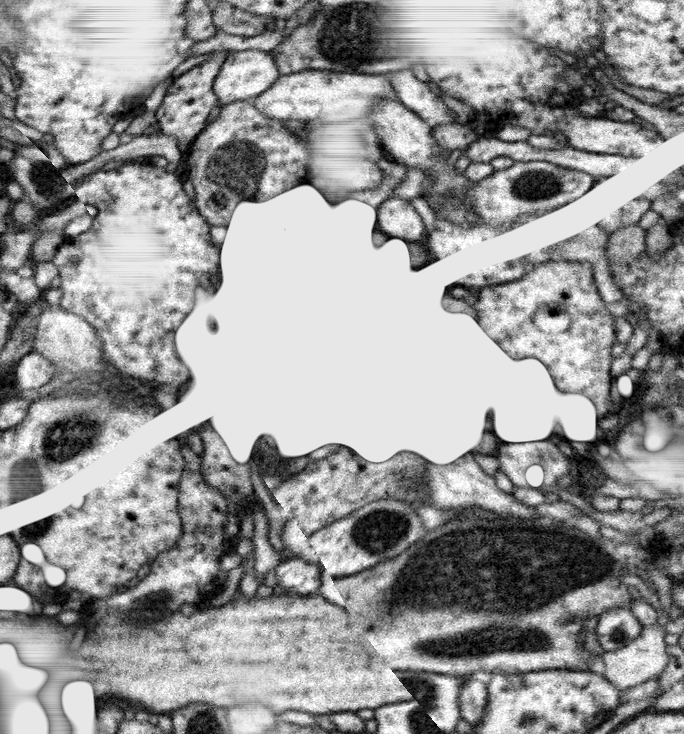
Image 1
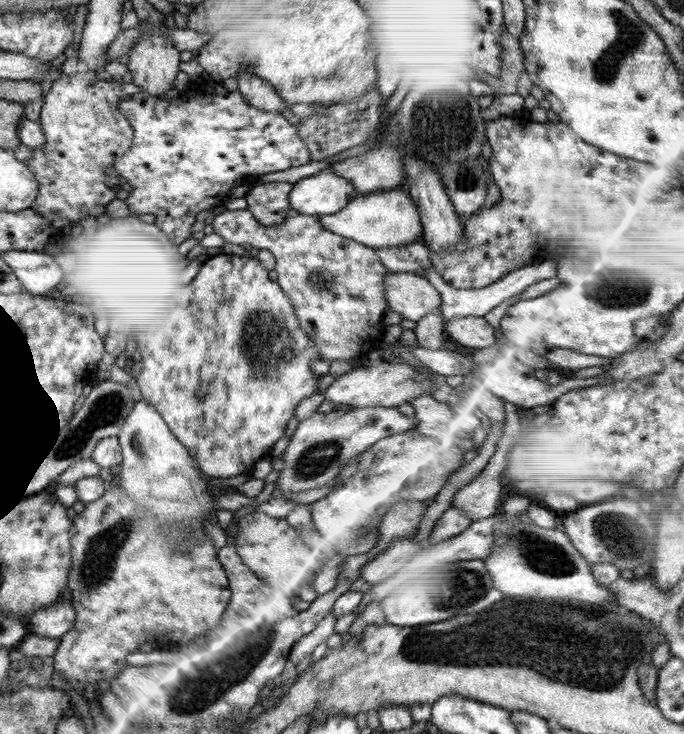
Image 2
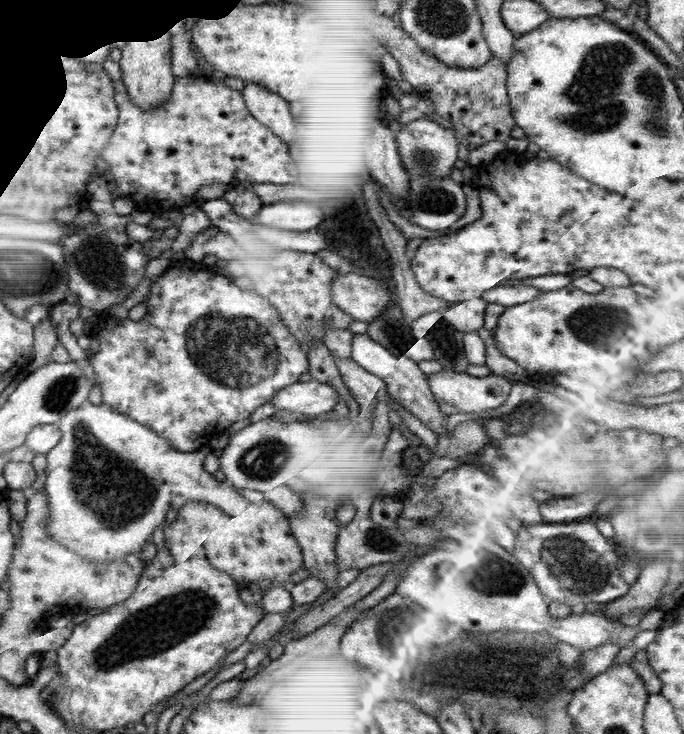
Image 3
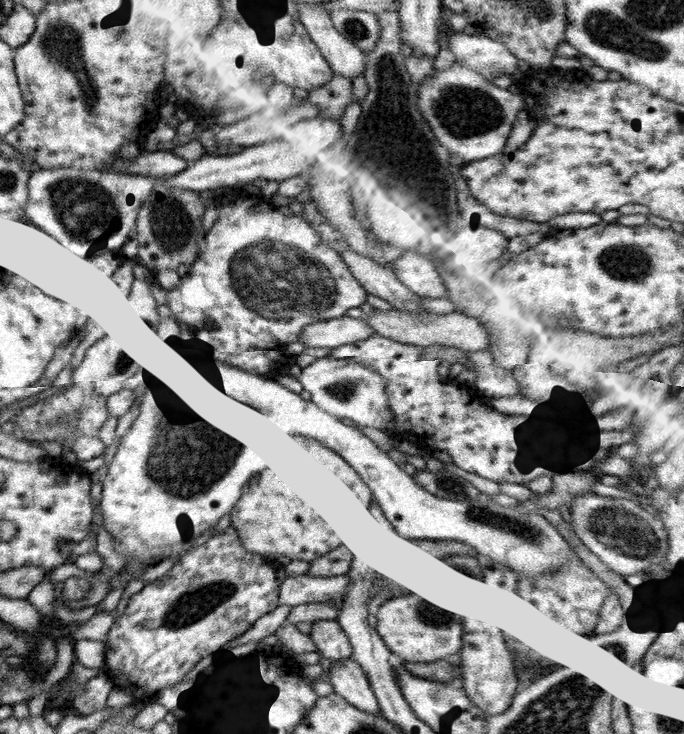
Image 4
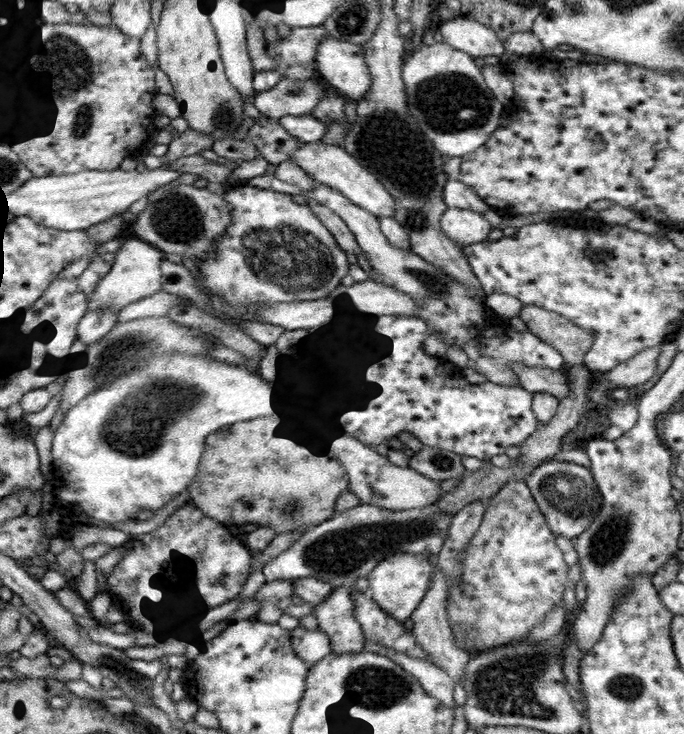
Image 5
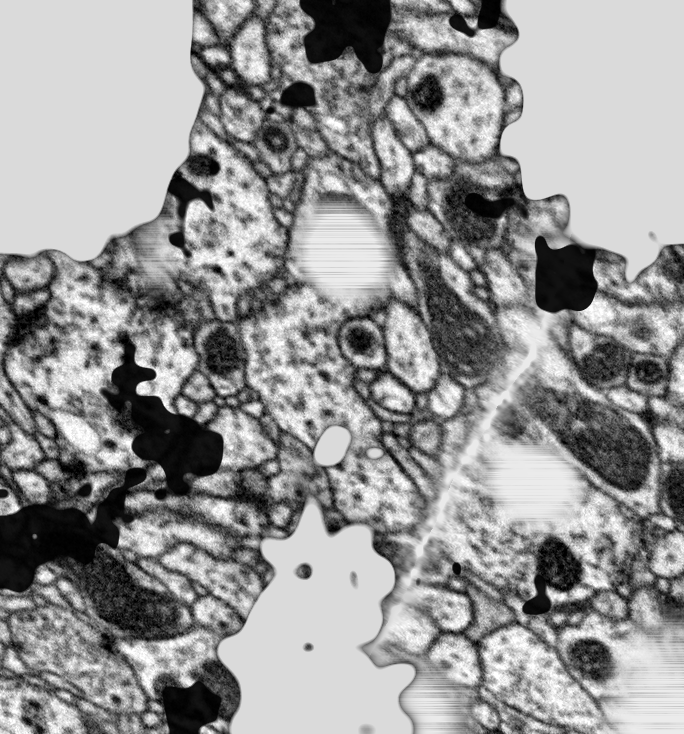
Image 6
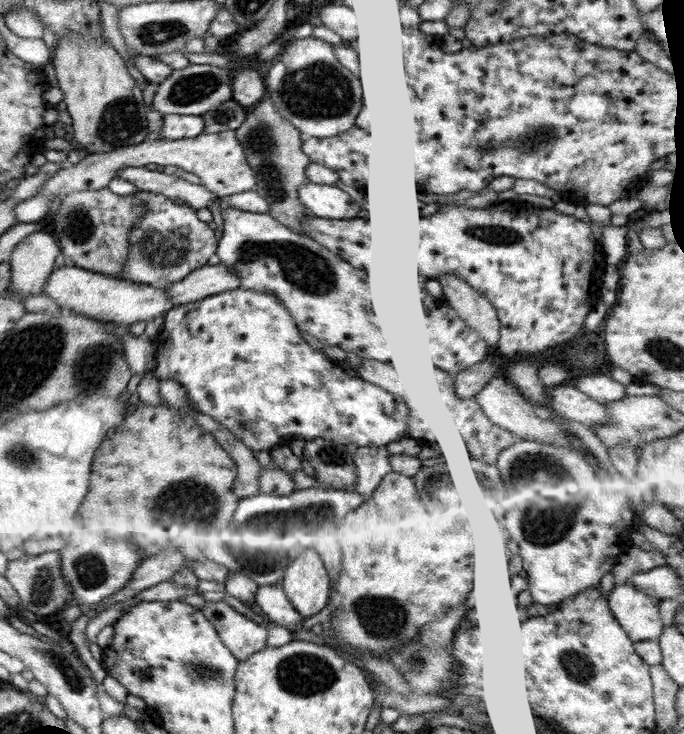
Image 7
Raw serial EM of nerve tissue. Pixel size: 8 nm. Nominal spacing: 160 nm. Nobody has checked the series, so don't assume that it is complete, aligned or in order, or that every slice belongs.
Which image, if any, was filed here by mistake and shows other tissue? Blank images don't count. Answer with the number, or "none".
6

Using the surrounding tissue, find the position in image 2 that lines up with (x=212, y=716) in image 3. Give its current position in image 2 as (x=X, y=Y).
(x=294, y=732)

